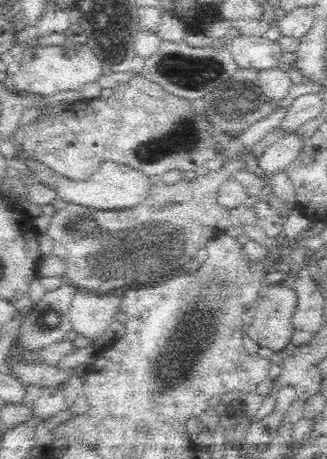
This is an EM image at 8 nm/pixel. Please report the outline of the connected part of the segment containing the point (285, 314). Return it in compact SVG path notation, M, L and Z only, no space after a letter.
M283 282L264 285L251 310L252 321L246 326L245 333L259 347L269 348L277 356L282 348L290 345L296 309L295 288Z

